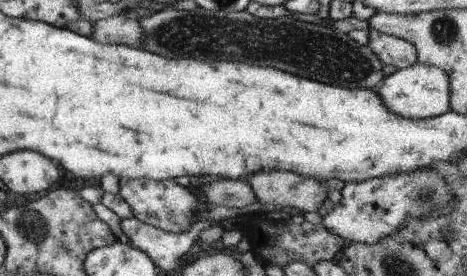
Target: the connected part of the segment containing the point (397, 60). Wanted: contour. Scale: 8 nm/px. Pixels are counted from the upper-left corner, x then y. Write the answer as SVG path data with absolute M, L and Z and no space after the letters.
M370 29L368 45L384 65L391 64L398 70L418 62L416 46L408 40Z

